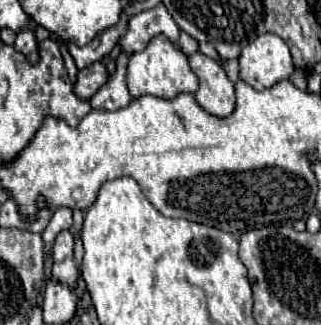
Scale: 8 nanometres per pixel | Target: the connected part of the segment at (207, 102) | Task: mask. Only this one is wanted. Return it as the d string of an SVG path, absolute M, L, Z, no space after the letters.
M200 52L188 56L188 62L200 80L194 96L196 102L212 116L228 116L234 110L234 84L228 80L224 68Z

